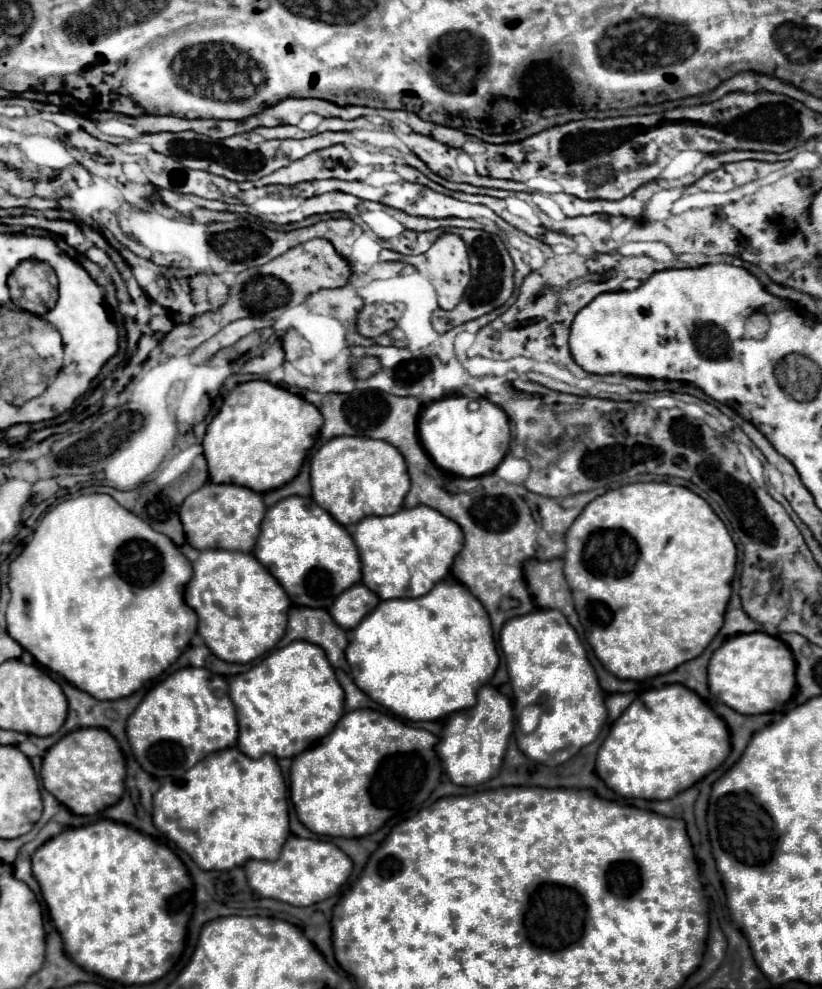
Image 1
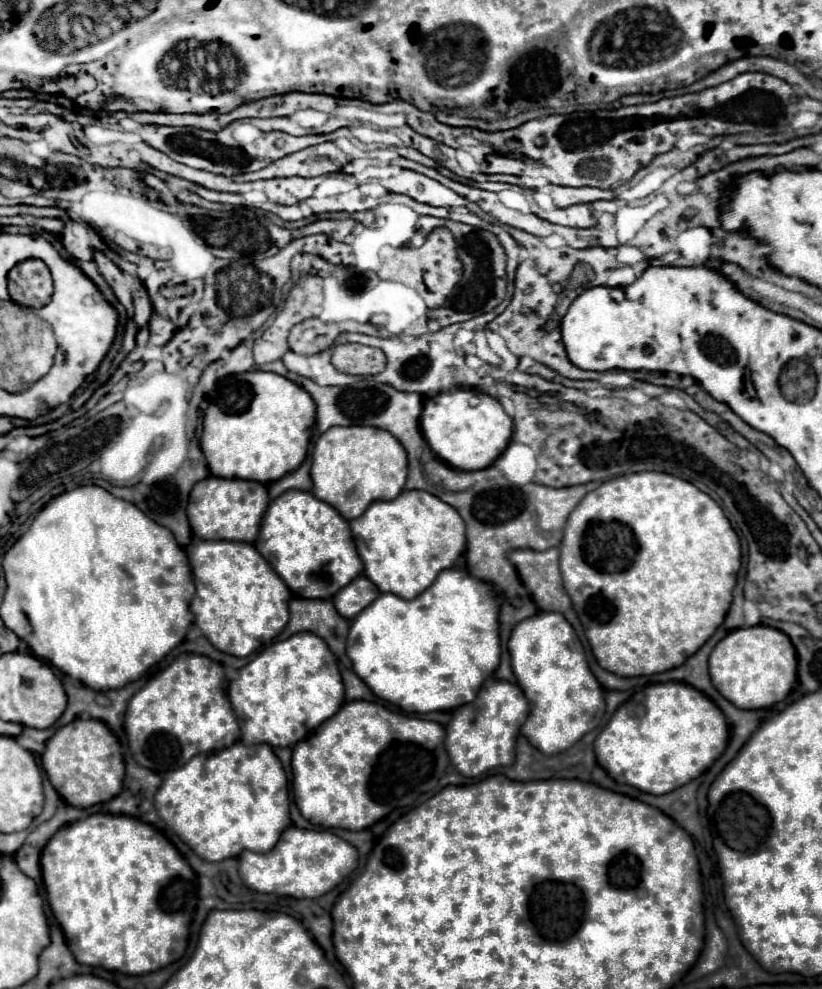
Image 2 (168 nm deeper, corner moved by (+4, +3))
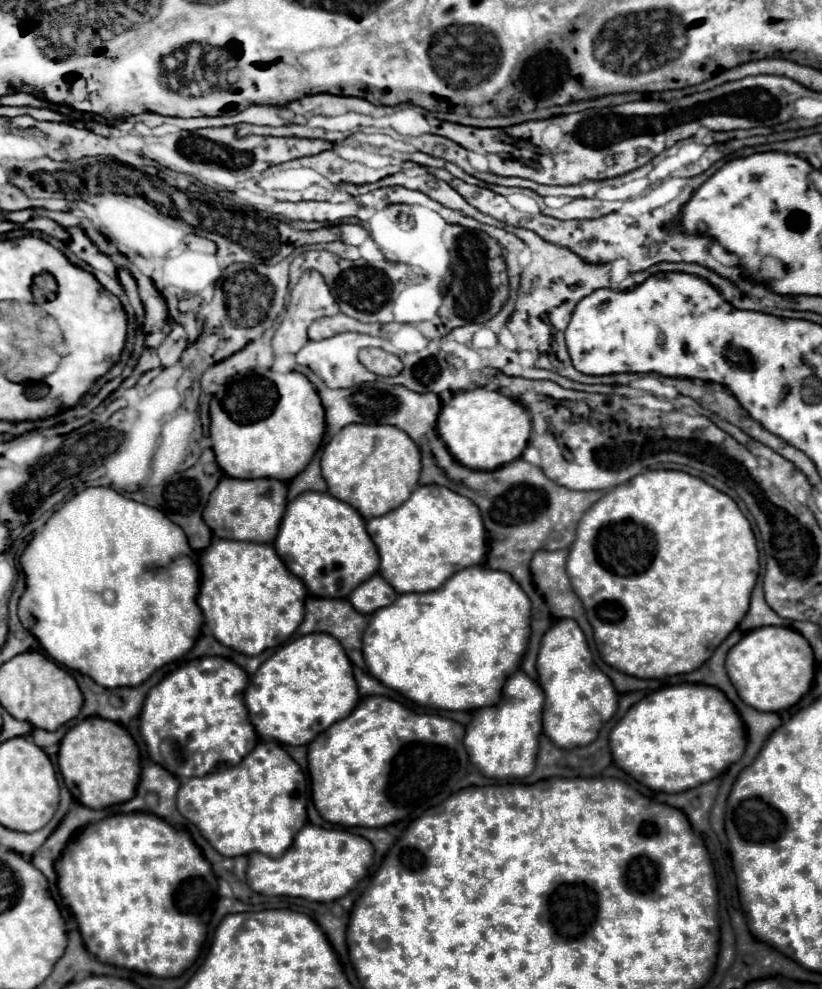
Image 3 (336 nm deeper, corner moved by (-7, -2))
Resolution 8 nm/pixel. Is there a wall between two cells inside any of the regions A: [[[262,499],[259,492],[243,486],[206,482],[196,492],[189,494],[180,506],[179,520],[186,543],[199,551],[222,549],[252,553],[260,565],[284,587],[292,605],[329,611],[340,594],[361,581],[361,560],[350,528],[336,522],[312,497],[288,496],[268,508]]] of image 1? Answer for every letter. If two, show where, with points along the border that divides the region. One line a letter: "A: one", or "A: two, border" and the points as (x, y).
A: two, border (267, 508), (260, 522), (259, 532), (252, 552)

